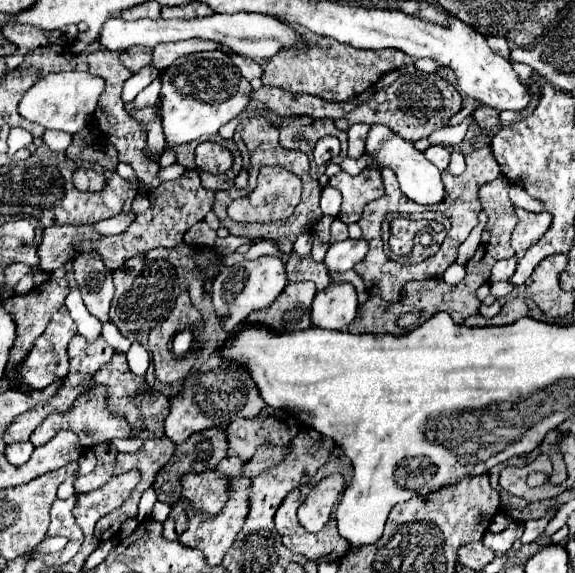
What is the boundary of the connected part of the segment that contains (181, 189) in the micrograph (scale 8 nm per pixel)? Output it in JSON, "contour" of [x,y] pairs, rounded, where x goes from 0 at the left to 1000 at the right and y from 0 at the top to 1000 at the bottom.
{"contour":[[[327,297],[317,311],[299,314],[299,318],[282,318],[275,328],[261,332],[257,346],[261,346],[261,363],[254,370],[240,373],[219,405],[191,412],[191,415],[177,415],[163,426],[139,426],[136,440],[157,440],[157,436],[174,440],[181,464],[198,475],[223,450],[230,450],[243,440],[261,440],[261,436],[278,433],[278,429],[303,433],[303,429],[320,422],[320,408],[327,405],[327,398],[334,391],[348,387],[369,366],[372,332],[358,332],[348,321],[344,297]]]}

